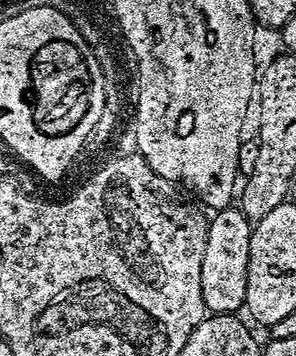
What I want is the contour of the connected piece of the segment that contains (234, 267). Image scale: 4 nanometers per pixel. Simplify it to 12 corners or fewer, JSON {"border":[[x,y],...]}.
{"border":[[236,206],[209,219],[202,298],[244,308],[253,227]]}

